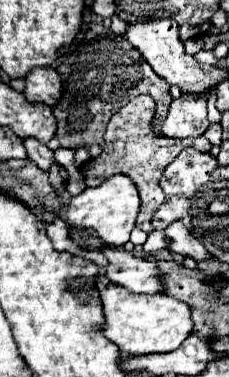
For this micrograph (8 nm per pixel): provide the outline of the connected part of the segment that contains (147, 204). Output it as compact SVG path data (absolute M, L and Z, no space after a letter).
M136 96L134 100L130 100L126 106L122 106L110 118L106 134L104 134L104 140L106 140L104 152L98 158L92 158L84 164L86 186L98 186L98 184L102 184L104 180L108 180L110 176L116 176L116 174L124 174L136 184L136 188L140 192L140 200L142 200L136 226L142 228L147 234L154 231L151 224L152 217L165 200L164 192L159 185L164 168L186 146L192 146L200 152L210 152L210 148L212 148L212 144L202 136L192 138L192 140L178 140L178 138L166 138L166 136L152 134L152 130L148 128L148 122L150 122L152 116L154 116L154 100L152 98Z

